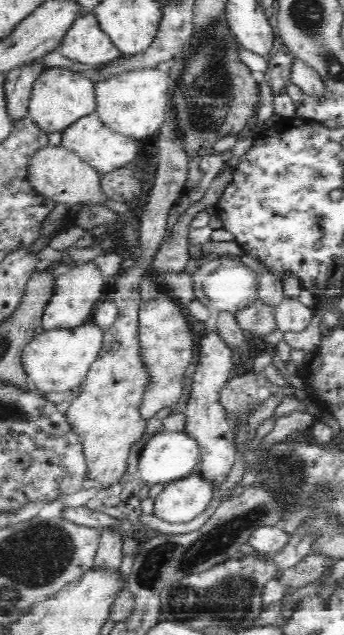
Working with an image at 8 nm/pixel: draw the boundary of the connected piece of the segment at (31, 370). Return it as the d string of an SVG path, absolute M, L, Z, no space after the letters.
M88 322L73 329L45 330L23 346L20 354L21 368L35 386L46 392L66 392L80 384L98 358L102 348L100 327Z

